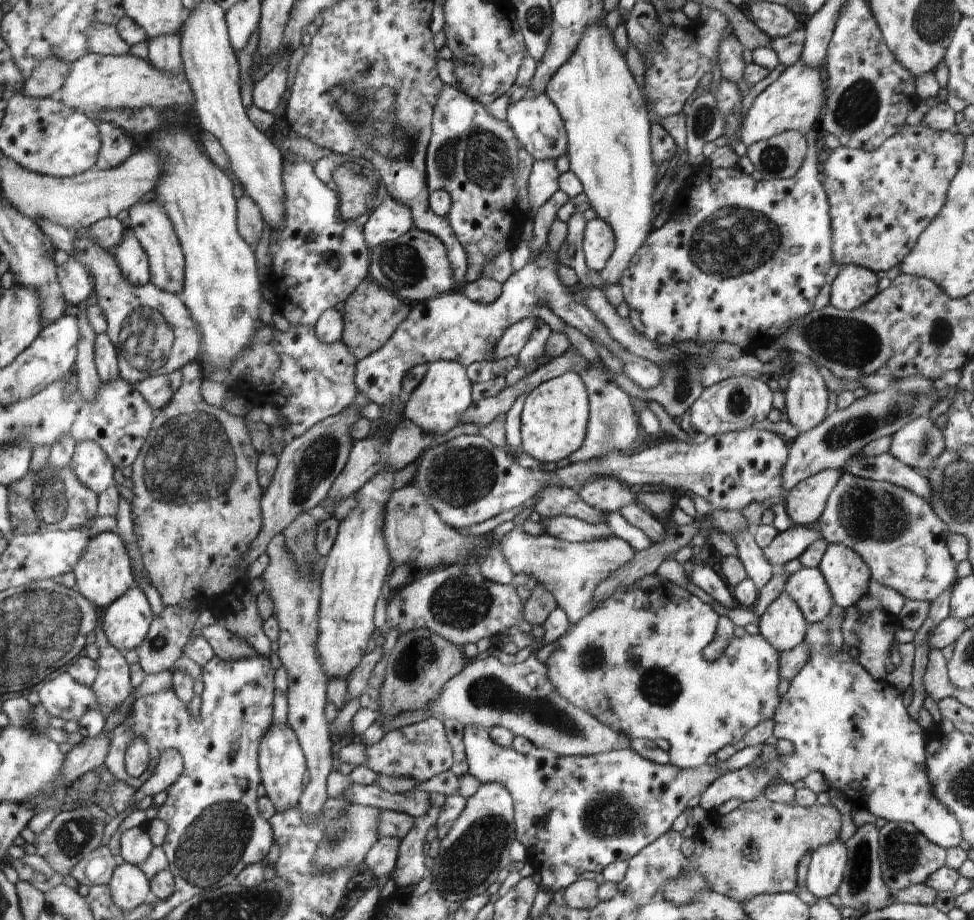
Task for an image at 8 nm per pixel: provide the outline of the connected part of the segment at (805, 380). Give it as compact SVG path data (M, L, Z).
M813 361L794 365L788 375L788 386L784 390L788 421L804 434L825 420L830 390Z

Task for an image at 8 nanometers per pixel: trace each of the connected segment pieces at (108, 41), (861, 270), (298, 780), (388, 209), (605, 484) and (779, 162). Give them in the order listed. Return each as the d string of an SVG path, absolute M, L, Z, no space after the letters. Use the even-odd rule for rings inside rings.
M98 22L90 28L90 53L128 56L130 52L132 45L126 42L117 26Z
M842 265L832 282L829 304L841 311L851 311L876 297L878 276L869 268Z
M273 724L260 744L260 769L265 796L272 800L276 812L286 812L300 804L300 798L305 790L302 780L307 767L308 760L305 758L300 739L294 734L293 727L287 724Z
M388 197L370 214L365 223L365 241L372 251L379 245L389 244L400 238L415 225L410 208L405 203Z
M597 476L583 484L578 492L588 506L605 513L619 511L620 508L632 504L636 500L636 493L636 489L627 487L618 480Z
M798 131L777 134L747 147L746 156L761 180L787 179L800 172L806 140Z

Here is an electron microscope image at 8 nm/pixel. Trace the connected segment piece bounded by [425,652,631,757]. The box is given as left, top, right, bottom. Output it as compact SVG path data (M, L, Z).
M534 652L524 662L513 665L503 664L494 655L471 662L460 674L450 678L437 700L425 708L431 717L441 719L442 722L450 718L458 720L464 726L484 726L489 729L503 726L512 734L530 740L534 748L548 749L559 755L581 757L609 753L613 750L626 750L630 749L631 745L628 736L610 730L609 726L594 718L589 711L574 706L574 703L568 702L558 694L557 687L550 682L548 667L536 659Z

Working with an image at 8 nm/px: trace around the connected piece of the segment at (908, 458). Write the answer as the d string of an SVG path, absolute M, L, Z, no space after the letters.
M920 417L893 434L888 452L913 469L928 470L944 449L940 428L929 417Z

